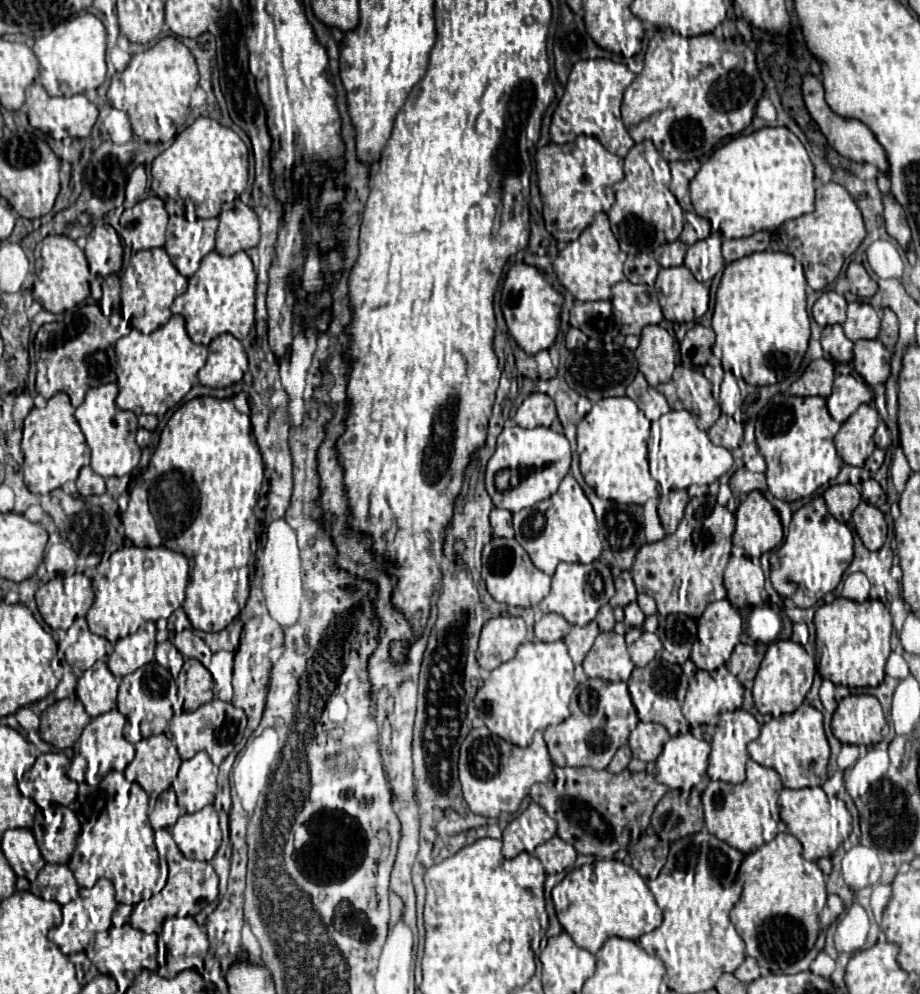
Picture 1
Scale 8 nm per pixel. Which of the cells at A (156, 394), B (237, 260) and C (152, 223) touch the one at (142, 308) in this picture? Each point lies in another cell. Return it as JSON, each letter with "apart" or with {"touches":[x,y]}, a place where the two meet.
{"A":{"touches":[154,329]},"B":{"touches":[177,296]},"C":{"touches":[146,249]}}

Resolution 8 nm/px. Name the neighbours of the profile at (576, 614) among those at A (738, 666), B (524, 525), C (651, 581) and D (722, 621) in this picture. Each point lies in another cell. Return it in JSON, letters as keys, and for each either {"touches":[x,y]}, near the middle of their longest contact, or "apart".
{"A":"apart","B":{"touches":[570,562]},"C":"apart","D":"apart"}

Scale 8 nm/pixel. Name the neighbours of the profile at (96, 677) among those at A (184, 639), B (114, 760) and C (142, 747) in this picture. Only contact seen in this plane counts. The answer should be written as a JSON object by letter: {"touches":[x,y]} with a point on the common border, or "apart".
{"A":"apart","B":{"touches":[103,713]},"C":"apart"}

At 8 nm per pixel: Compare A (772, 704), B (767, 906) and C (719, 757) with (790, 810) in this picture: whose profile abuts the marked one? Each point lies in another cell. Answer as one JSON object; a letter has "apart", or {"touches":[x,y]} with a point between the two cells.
{"A":"apart","B":{"touches":[801,845]},"C":"apart"}

